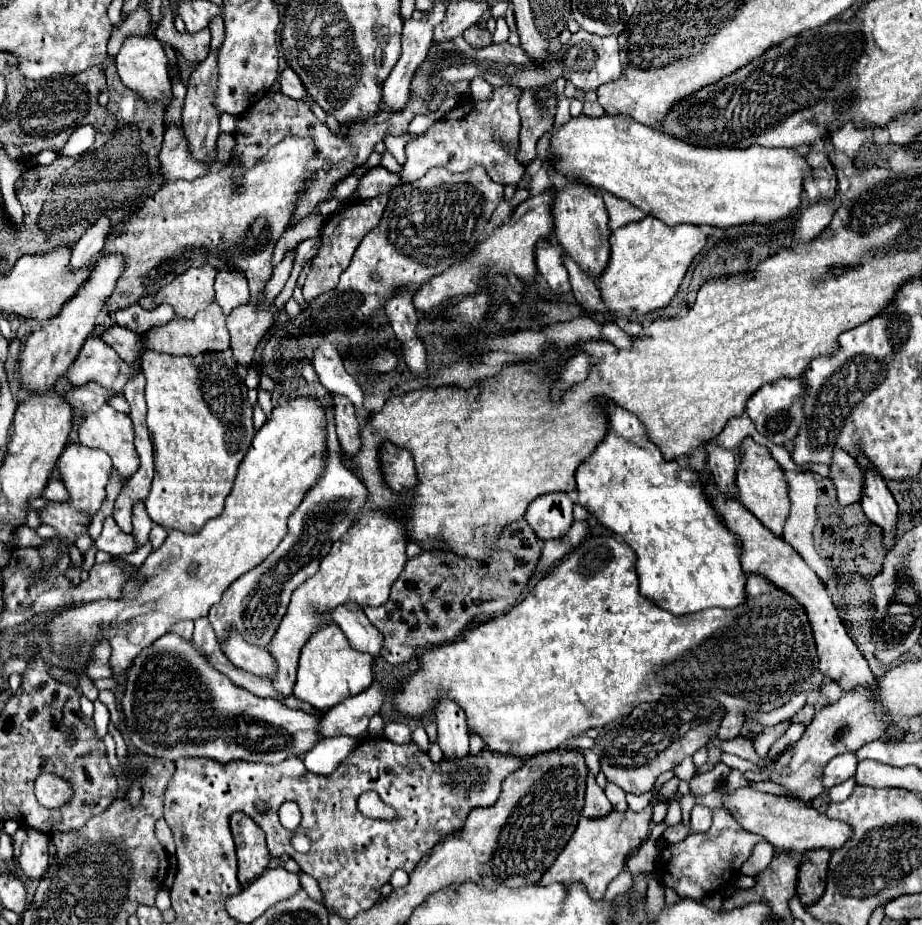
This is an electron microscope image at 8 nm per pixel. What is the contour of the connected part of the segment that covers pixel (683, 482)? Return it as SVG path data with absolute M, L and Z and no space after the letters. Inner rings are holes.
M597 397L593 405L607 411L607 435L595 447L595 453L575 471L577 501L603 527L621 535L621 539L637 553L639 591L673 615L741 605L745 601L745 573L739 565L739 537L721 527L719 517L715 517L707 505L707 497L703 497L703 489L699 489L695 471L677 461L667 461L657 445L649 441L639 419L613 401Z

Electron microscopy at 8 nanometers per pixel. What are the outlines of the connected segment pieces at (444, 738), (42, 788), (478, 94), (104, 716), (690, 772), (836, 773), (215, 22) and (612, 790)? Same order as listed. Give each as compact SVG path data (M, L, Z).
M439 699L433 709L437 723L437 743L445 757L463 757L469 753L469 733L465 713L453 699Z
M39 775L35 781L35 795L41 805L55 809L59 805L65 805L73 797L73 789L57 775Z
M475 77L471 81L471 97L475 99L483 99L483 97L489 97L491 95L491 85L487 85L487 81Z
M95 701L93 723L95 723L95 739L103 739L109 731L109 709L101 701Z
M686 757L677 767L675 767L674 774L679 780L689 781L693 778L695 770L696 768L692 757Z
M843 753L843 755L833 757L823 769L823 777L821 777L823 789L831 789L831 787L843 783L845 779L853 777L855 769L857 769L857 759L853 753Z
M213 17L209 23L211 29L211 49L219 49L219 45L223 43L223 19L221 17Z
M607 781L607 785L605 785L605 795L607 795L607 799L611 801L613 809L617 809L617 811L625 811L625 809L627 809L625 791L623 791L623 789L619 789L615 783Z

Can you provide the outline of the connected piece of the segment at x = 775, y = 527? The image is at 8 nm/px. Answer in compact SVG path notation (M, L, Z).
M745 437L739 445L739 465L735 475L735 487L737 487L737 499L775 535L783 531L783 523L789 513L789 501L787 501L787 483L783 477L783 469L773 461L767 447L757 445L751 437Z

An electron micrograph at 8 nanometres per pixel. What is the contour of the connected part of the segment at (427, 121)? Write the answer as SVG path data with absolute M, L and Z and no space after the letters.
M439 109L435 115L417 115L411 123L409 123L409 127L407 127L407 131L405 131L405 135L419 135L419 133L423 133L429 125L431 125L431 121L435 119L435 117L439 117L439 113L443 113L443 109Z

